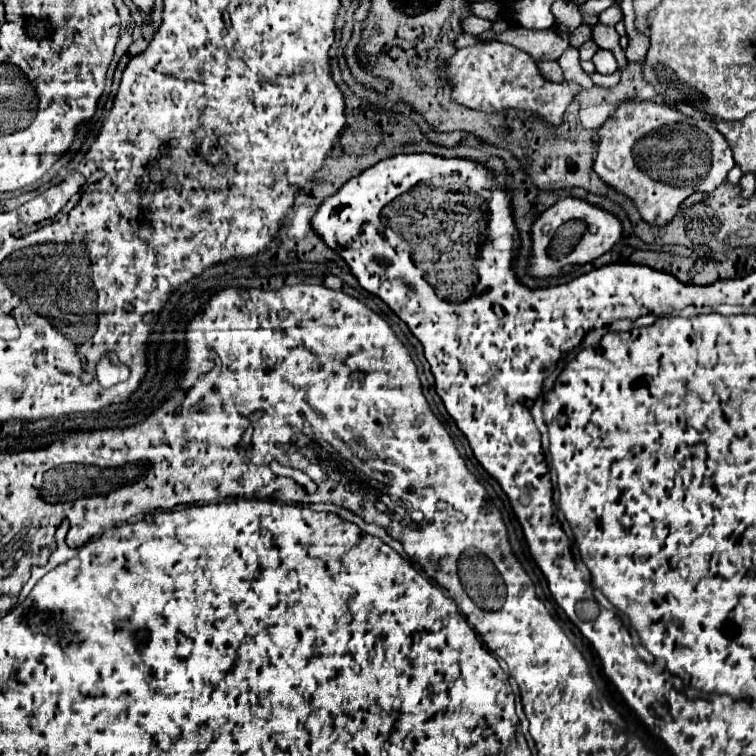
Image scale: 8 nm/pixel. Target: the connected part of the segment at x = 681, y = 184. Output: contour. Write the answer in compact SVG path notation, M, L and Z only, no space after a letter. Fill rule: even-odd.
M623 101L617 111L599 127L597 135L599 139L593 171L605 185L629 197L645 223L657 227L667 225L677 215L677 209L689 195L697 191L709 193L717 189L735 165L729 143L707 119L703 119L701 115L685 115L669 105L657 105L651 101Z

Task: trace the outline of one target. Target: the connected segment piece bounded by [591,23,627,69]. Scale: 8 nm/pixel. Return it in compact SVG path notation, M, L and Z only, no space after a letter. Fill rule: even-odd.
M597 23L593 27L593 31L591 31L591 39L597 43L597 47L609 49L615 55L619 69L625 69L627 67L627 57L625 57L625 51L621 49L621 45L619 45L619 33L615 31L615 27Z

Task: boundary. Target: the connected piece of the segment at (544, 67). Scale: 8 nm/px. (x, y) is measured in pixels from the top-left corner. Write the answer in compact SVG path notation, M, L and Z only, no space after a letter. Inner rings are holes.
M541 61L539 69L541 69L543 77L549 79L549 81L555 81L555 83L563 81L563 69L561 69L561 65L557 61Z

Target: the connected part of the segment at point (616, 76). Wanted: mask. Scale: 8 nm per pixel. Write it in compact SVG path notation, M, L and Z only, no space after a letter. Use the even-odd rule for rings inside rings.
M620 70L615 71L615 73L610 75L602 75L600 73L594 72L590 75L594 84L602 87L613 87L620 81Z

